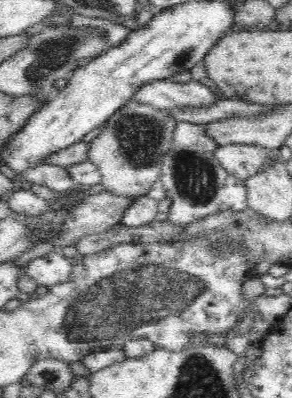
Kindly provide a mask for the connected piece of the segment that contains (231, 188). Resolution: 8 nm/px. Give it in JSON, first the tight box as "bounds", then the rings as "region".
{"bounds":[160,121,248,226],"region":[[[179,121],[175,127],[173,134],[173,144],[171,150],[165,154],[163,158],[163,166],[161,166],[160,180],[161,185],[167,192],[167,197],[171,202],[167,221],[175,226],[191,225],[197,220],[224,212],[235,211],[242,212],[248,208],[246,182],[229,175],[225,168],[217,161],[214,152],[218,150],[217,142],[206,134],[207,123],[190,123],[187,121]]]}

